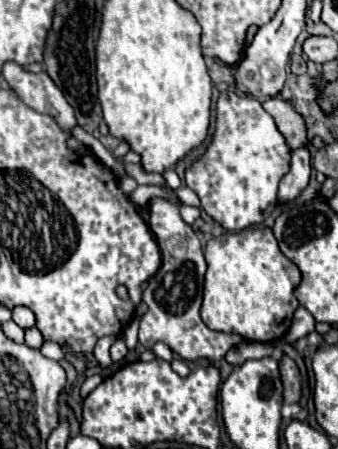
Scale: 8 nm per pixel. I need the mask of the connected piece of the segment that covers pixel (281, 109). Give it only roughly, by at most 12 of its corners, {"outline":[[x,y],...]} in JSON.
{"outline":[[288,101],[262,103],[290,149],[306,145],[304,119]]}

